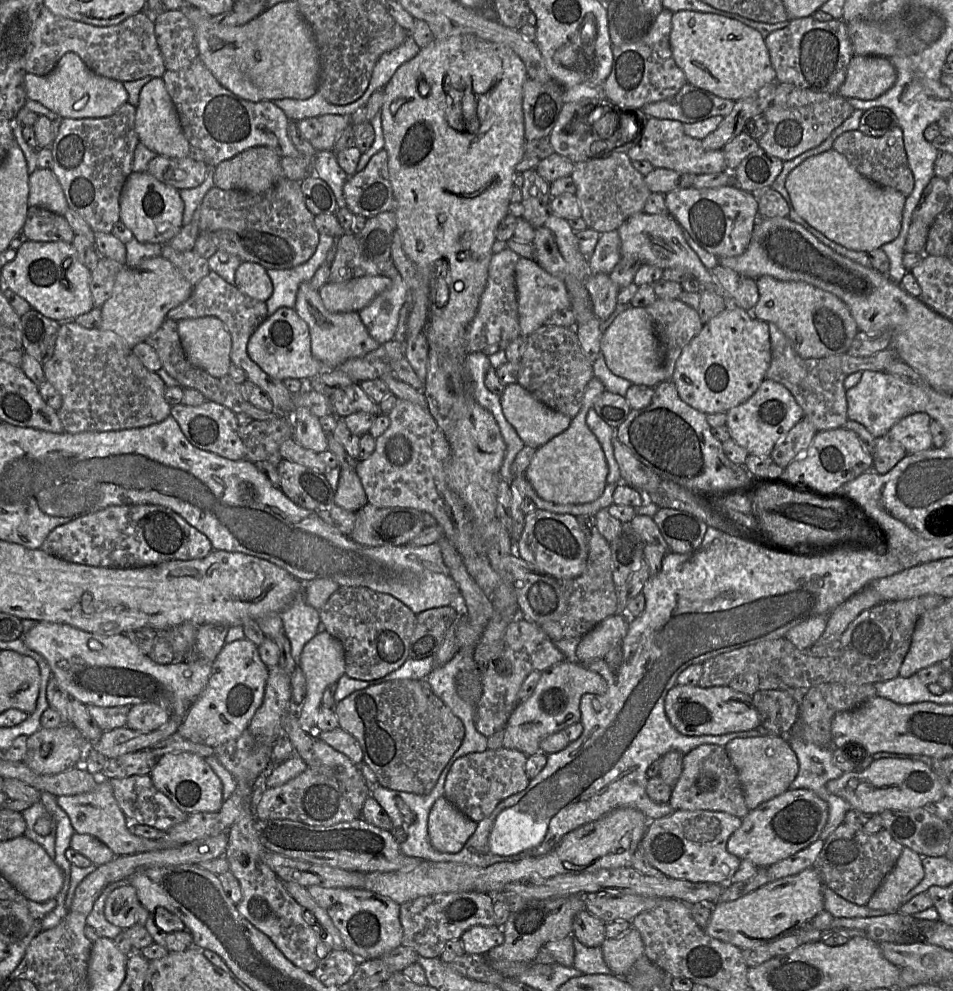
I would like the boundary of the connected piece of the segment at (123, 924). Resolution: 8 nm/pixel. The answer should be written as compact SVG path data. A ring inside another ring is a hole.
M132 885L114 889L105 900L104 915L108 922L126 930L136 925L140 902Z

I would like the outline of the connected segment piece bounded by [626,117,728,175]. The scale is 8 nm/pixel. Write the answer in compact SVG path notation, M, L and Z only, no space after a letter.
M648 117L637 142L626 152L632 161L649 161L653 167L687 174L713 174L728 170L722 150L706 150L702 140L685 134L683 123L677 120Z

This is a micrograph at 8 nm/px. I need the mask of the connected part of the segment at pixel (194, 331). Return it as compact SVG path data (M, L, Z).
M205 316L178 321L178 333L189 362L215 378L229 372L231 362L231 335L224 323Z

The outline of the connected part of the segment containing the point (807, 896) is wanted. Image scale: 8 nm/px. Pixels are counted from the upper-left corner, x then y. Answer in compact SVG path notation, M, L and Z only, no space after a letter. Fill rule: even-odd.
M813 868L779 878L736 900L715 904L704 931L741 950L769 945L787 935L794 935L805 922L824 910L823 887Z

